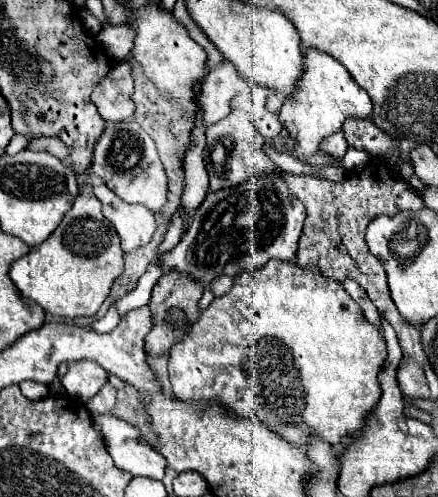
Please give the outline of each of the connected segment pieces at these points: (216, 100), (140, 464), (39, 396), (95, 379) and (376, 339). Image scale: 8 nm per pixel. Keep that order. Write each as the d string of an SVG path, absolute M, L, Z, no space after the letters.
M225 60L219 68L209 72L203 80L203 96L201 96L201 106L203 106L203 120L205 126L211 126L225 118L229 114L229 100L237 94L247 90L253 84L247 84L239 72L235 72L233 64Z
M93 416L93 420L117 468L127 470L133 476L163 480L167 466L165 458L143 438L135 426L115 416Z
M25 380L23 384L19 384L19 388L21 388L23 396L25 396L25 398L29 398L29 400L43 400L43 398L47 398L47 396L49 396L47 386L43 386L43 384L39 384L39 382Z
M75 362L69 364L69 372L63 378L67 394L79 402L93 398L105 384L109 374L95 362Z
M271 260L269 264L265 264L259 270L243 272L239 278L235 278L231 292L215 298L211 302L211 306L201 312L199 322L187 332L187 336L183 336L181 344L177 344L173 348L173 352L169 354L169 380L171 380L171 386L173 386L173 394L179 396L179 400L183 400L183 402L187 402L187 400L191 400L191 402L205 402L205 400L213 402L215 400L215 402L223 404L223 408L233 418L261 420L269 430L273 430L279 436L285 436L295 446L307 448L307 444L311 444L313 440L325 440L327 444L331 444L331 448L343 450L347 444L351 444L353 434L359 432L365 426L367 414L377 406L377 402L381 398L381 384L379 384L377 376L383 368L385 358L387 358L385 338L381 336L377 326L373 326L365 320L361 308L355 304L355 300L351 300L351 296L347 296L347 292L343 292L339 282L319 276L315 270L299 268L293 262L283 264L279 260L277 262Z

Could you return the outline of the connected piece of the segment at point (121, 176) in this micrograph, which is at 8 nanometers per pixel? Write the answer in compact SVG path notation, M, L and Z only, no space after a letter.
M137 122L107 124L105 132L95 144L91 170L105 182L111 192L129 204L143 204L153 214L159 214L167 204L167 176L155 142Z

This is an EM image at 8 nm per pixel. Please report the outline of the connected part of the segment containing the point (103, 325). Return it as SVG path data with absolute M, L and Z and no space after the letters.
M111 304L111 308L107 310L107 314L105 314L103 318L95 320L95 322L91 324L91 328L93 328L93 330L97 330L99 333L108 333L113 330L118 323L119 314L117 312L117 306L115 306L115 304Z

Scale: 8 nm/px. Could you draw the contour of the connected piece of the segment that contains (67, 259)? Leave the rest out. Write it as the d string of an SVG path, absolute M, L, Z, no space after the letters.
M77 196L55 232L39 246L11 264L9 276L21 296L37 302L59 318L93 316L109 296L113 280L123 272L123 252L113 224L101 214L95 196Z

